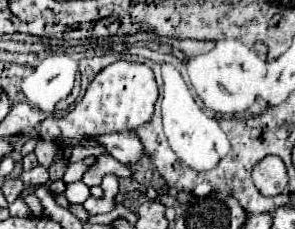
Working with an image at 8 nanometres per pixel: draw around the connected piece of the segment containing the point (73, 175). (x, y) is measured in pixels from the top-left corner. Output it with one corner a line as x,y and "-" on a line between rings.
87,156
87,158
79,160
79,162
71,162
71,164
67,166
67,170
65,170
63,182
69,184
69,182
77,182
77,180
81,180
81,176
85,174
85,170
91,168
91,166
95,166
95,162
97,162
95,156

